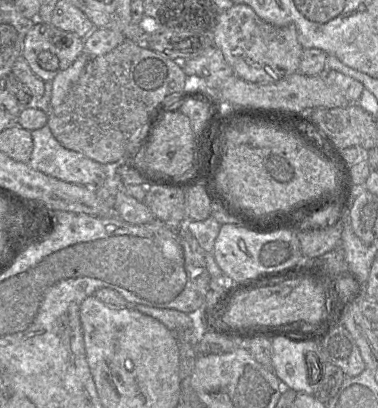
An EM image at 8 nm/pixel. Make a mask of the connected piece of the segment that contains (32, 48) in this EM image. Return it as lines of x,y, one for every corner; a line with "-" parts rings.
37,21
24,39
22,56
33,73
44,82
52,81
84,52
84,39
76,33

